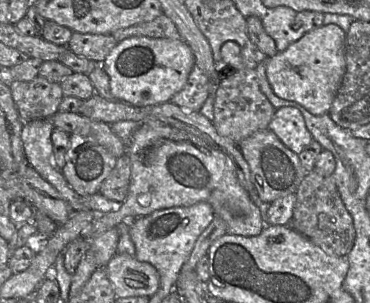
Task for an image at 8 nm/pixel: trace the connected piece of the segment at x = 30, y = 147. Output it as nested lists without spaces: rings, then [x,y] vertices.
[[[38,119],[24,123],[21,132],[21,140],[27,162],[44,180],[54,187],[61,197],[71,206],[73,211],[88,210],[82,205],[81,197],[67,184],[61,171],[53,168],[52,166],[51,135],[54,129],[55,128],[50,119]]]

